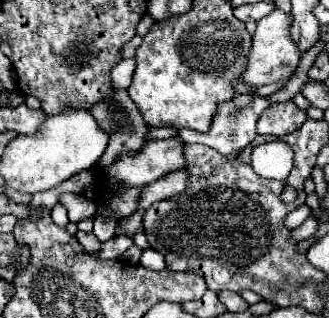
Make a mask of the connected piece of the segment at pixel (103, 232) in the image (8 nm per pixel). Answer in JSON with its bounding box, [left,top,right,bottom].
[93,216,115,243]

